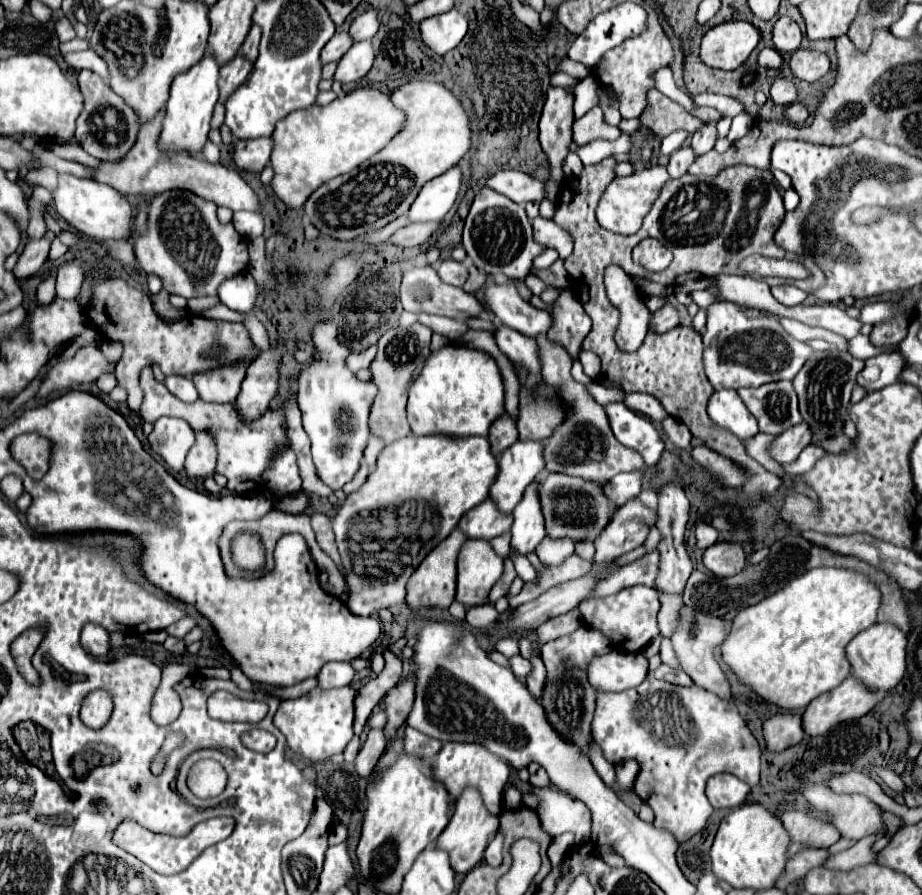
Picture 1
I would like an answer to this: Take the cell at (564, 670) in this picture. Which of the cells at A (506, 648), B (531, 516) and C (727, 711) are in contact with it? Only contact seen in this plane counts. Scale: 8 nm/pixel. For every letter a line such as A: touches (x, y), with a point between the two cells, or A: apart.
A: apart
B: apart
C: touches (592, 719)

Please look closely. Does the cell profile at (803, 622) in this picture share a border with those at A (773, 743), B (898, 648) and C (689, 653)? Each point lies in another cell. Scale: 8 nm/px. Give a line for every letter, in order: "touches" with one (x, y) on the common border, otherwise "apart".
A: touches (792, 710)
B: touches (850, 641)
C: touches (724, 638)

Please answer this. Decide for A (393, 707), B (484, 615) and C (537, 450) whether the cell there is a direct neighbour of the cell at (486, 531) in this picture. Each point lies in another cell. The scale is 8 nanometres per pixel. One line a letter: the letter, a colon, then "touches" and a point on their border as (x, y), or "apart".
A: apart
B: apart
C: touches (497, 506)

